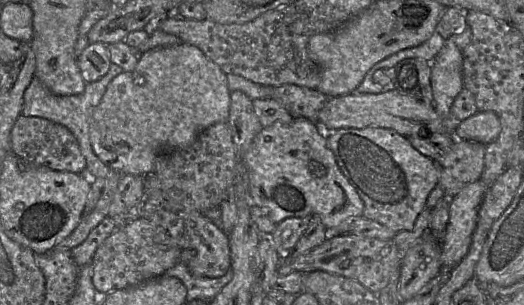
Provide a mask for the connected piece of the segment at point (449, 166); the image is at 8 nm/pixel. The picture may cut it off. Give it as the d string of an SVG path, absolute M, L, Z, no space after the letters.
M455 140L450 150L440 159L437 165L440 170L438 185L444 191L444 196L456 196L467 184L479 180L484 169L485 144L469 141Z

